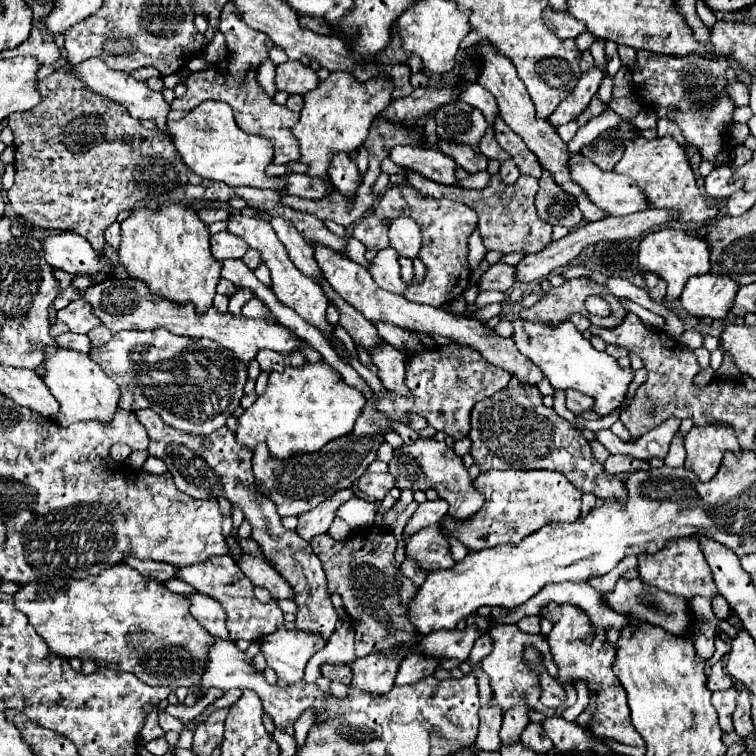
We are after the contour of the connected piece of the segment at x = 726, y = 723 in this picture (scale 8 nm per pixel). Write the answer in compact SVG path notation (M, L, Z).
M730 688L730 690L720 690L712 694L712 704L720 716L720 728L730 734L734 730L732 726L732 712L736 708L736 698L738 698L740 690L738 688Z

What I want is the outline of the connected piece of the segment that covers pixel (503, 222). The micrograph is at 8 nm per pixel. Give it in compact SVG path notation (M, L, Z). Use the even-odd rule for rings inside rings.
M408 170L408 182L424 196L428 198L448 198L448 200L460 200L468 204L470 208L476 210L478 214L478 230L482 236L482 242L486 250L496 250L502 254L508 252L540 252L552 242L552 226L544 224L540 220L536 206L534 206L534 196L538 190L538 180L530 176L520 176L514 184L504 184L498 180L498 174L490 178L488 186L484 190L464 190L458 186L444 186L436 184L412 170Z

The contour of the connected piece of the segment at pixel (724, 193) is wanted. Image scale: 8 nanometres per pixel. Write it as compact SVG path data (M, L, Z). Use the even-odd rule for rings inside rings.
M724 166L720 170L712 170L704 182L706 182L706 194L710 198L728 198L736 190L740 190L740 184L732 184L730 166Z

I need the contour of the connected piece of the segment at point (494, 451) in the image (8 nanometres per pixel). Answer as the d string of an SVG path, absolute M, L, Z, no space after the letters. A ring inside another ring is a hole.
M510 382L504 390L480 400L470 414L470 454L480 470L556 470L562 472L582 494L628 502L628 490L616 476L604 474L604 468L590 452L588 440L570 422L542 404L536 386Z

